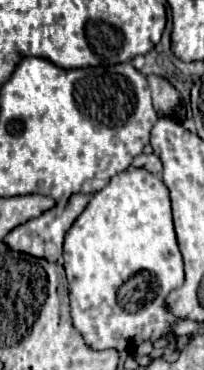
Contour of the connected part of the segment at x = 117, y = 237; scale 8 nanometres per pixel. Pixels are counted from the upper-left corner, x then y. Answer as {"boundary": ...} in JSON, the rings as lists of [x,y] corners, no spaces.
{"boundary":[[[136,167],[112,177],[104,189],[92,195],[88,207],[66,233],[62,257],[68,277],[74,327],[92,349],[114,347],[118,351],[130,351],[146,339],[152,339],[154,347],[164,347],[172,339],[168,333],[176,323],[176,317],[166,311],[164,297],[184,283],[184,267],[172,225],[170,195],[160,177]]]}

